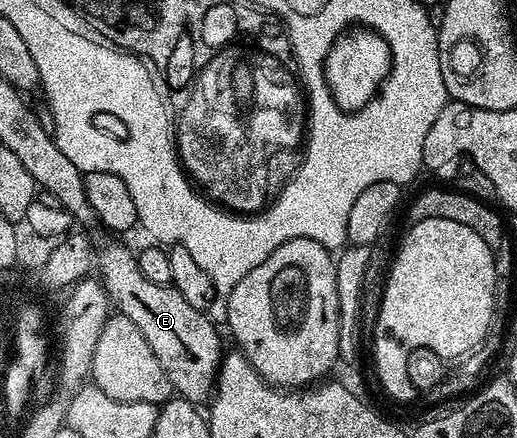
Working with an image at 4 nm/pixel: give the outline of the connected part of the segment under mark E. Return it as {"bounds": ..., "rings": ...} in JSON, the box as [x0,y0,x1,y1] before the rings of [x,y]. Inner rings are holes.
{"bounds":[95,245,223,406],"rings":[[[109,245],[102,253],[100,250],[95,265],[98,270],[101,268],[99,280],[116,312],[131,319],[131,323],[143,331],[143,339],[147,339],[147,347],[155,351],[155,359],[159,359],[172,392],[182,401],[204,406],[213,396],[223,356],[218,326],[210,321],[208,312],[201,310],[200,313],[177,287],[151,283],[151,279],[139,271],[134,250],[125,245]]]}

